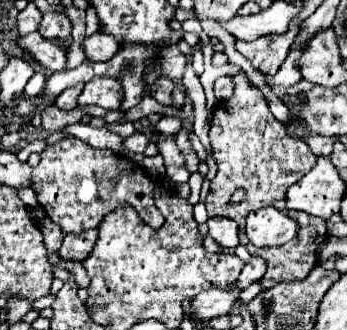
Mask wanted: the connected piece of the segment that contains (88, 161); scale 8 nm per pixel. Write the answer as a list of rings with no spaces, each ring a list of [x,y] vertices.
[[[73,135],[43,149],[39,165],[31,171],[31,189],[37,193],[37,201],[45,209],[45,215],[57,223],[63,233],[77,235],[95,229],[101,219],[119,205],[131,205],[153,229],[161,227],[165,221],[155,207],[155,183],[141,165],[125,155],[119,157],[113,151],[93,149],[89,143]]]

